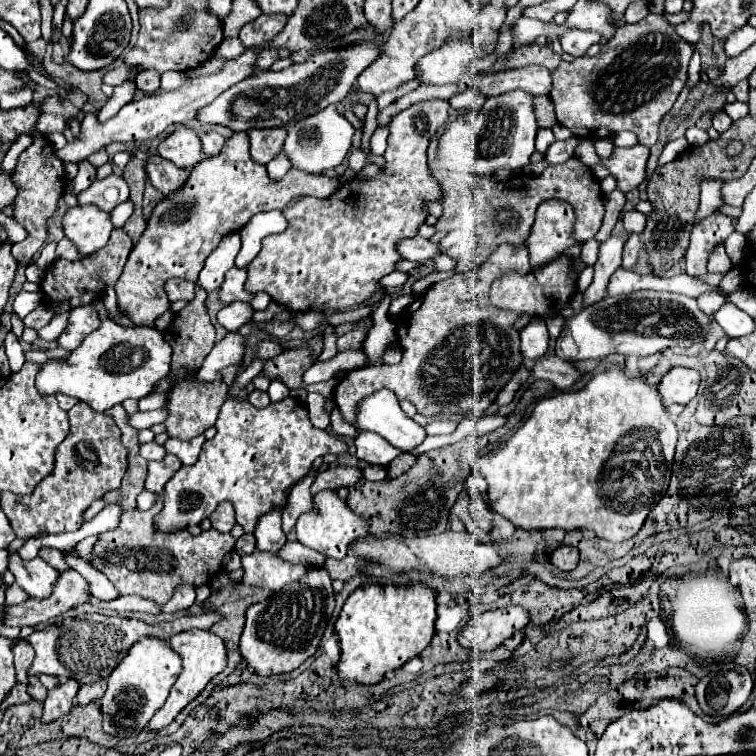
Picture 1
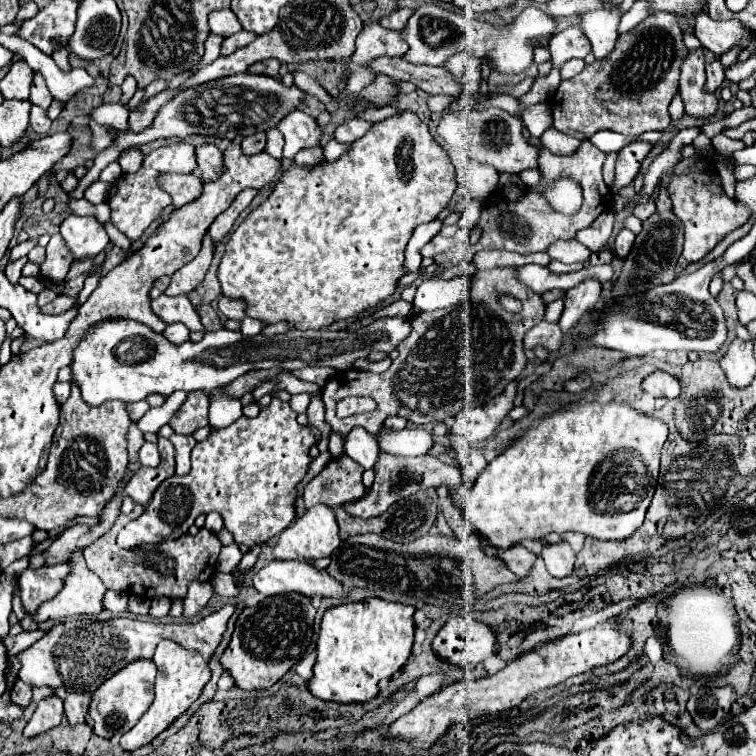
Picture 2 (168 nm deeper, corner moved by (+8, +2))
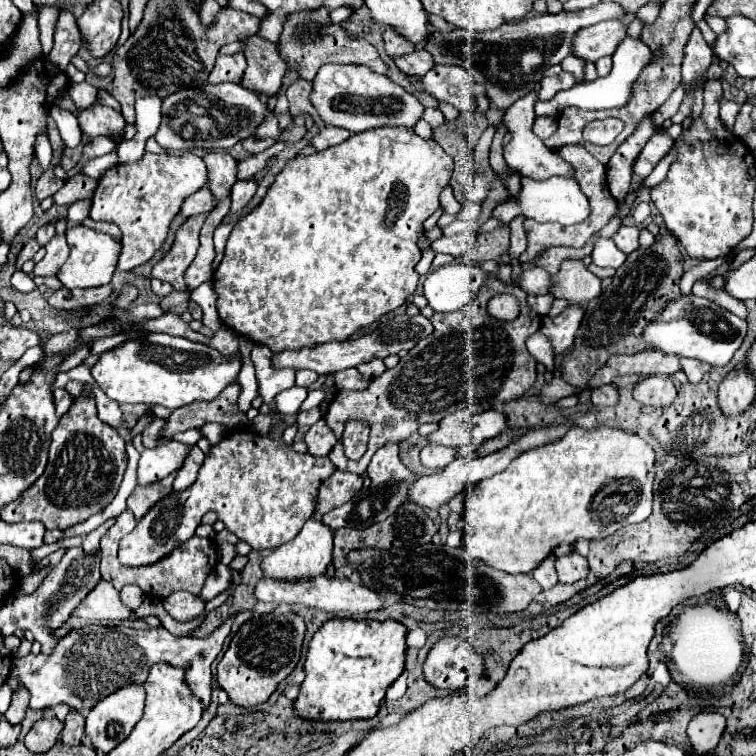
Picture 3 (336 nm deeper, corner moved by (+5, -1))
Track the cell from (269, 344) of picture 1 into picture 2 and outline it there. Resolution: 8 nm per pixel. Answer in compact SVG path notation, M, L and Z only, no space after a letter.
M384 317L372 325L346 333L346 331L326 331L326 329L294 329L284 335L266 337L262 333L254 337L244 337L240 331L220 329L206 333L198 343L174 345L164 335L154 333L150 327L138 321L100 321L96 329L88 329L80 345L72 353L72 383L78 385L82 401L96 407L110 399L120 399L124 403L142 401L152 393L170 395L178 389L190 391L212 391L214 387L228 385L242 373L252 369L284 367L286 371L296 371L308 365L326 365L336 371L350 369L360 357L368 357L370 351L394 351L396 345L410 333L410 323L406 317Z

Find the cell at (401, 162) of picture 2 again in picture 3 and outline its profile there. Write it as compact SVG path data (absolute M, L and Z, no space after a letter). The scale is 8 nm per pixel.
M375 128L363 134L353 134L345 142L331 146L323 152L315 152L305 158L293 158L285 164L281 174L269 186L261 204L245 216L227 238L225 256L213 274L213 290L217 294L217 312L223 326L231 328L237 336L251 338L255 344L271 348L271 352L283 352L283 348L313 348L315 344L325 344L327 340L347 340L357 330L373 324L383 314L397 310L415 292L419 274L415 272L421 260L421 250L417 246L423 234L423 222L439 208L439 194L445 184L449 184L453 172L453 160L443 152L435 140L423 140L409 128Z

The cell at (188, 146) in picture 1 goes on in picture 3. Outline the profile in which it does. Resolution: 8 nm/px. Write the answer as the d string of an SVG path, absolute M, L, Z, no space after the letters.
M145 152L135 164L117 164L109 168L95 188L91 198L89 218L105 220L119 226L123 234L123 252L117 268L123 272L135 270L149 262L163 246L173 218L181 212L183 200L207 184L207 168L193 152L181 154L149 154Z

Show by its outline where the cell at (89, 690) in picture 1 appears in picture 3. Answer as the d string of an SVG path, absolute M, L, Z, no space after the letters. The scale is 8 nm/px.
M71 710L65 720L65 728L61 732L61 742L67 746L79 746L85 732L85 716L81 712Z

